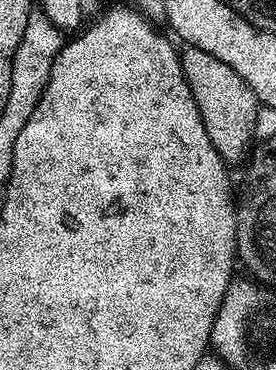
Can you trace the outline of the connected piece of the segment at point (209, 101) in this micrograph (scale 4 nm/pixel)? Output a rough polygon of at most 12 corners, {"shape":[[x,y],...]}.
{"shape":[[185,46],[185,83],[226,164],[255,142],[255,92],[235,68]]}

